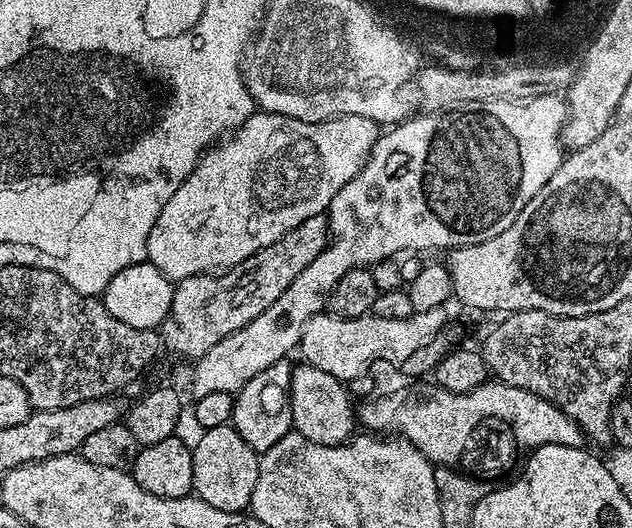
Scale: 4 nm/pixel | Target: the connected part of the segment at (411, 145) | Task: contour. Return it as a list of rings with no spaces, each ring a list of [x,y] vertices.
[[[560,94],[540,95],[524,101],[511,99],[471,101],[461,107],[453,107],[449,111],[421,113],[418,116],[418,119],[409,117],[390,126],[386,130],[389,131],[386,135],[385,132],[378,134],[377,141],[371,149],[363,169],[354,179],[347,181],[347,185],[343,185],[343,189],[339,189],[339,193],[335,193],[335,197],[329,202],[327,212],[331,238],[328,245],[323,249],[323,253],[319,253],[319,257],[315,257],[315,261],[311,261],[311,265],[307,265],[307,269],[303,269],[303,273],[299,273],[299,277],[295,277],[295,281],[291,281],[291,285],[287,285],[286,291],[270,307],[263,309],[263,313],[259,313],[259,317],[255,317],[255,321],[251,321],[247,325],[243,325],[243,329],[223,337],[223,341],[219,341],[219,345],[215,345],[215,349],[208,351],[202,359],[196,360],[194,367],[197,368],[193,371],[192,394],[194,396],[207,397],[207,393],[236,393],[241,390],[243,385],[247,385],[247,381],[251,381],[251,377],[263,373],[263,369],[267,369],[267,365],[282,362],[286,358],[285,354],[292,347],[294,350],[300,344],[301,331],[311,316],[320,315],[325,311],[325,300],[331,293],[331,289],[335,289],[339,277],[343,277],[343,273],[351,273],[353,267],[372,268],[373,264],[400,256],[402,253],[426,253],[425,251],[431,250],[432,247],[445,247],[444,249],[466,247],[467,245],[482,243],[491,237],[499,237],[499,233],[503,233],[503,229],[507,229],[507,225],[511,225],[511,221],[515,221],[515,217],[519,217],[519,213],[523,213],[523,205],[527,205],[527,201],[531,201],[531,197],[535,197],[535,193],[539,193],[539,189],[543,189],[543,185],[547,185],[547,181],[551,181],[551,177],[559,169],[563,158],[561,130],[565,127],[567,103]]]

